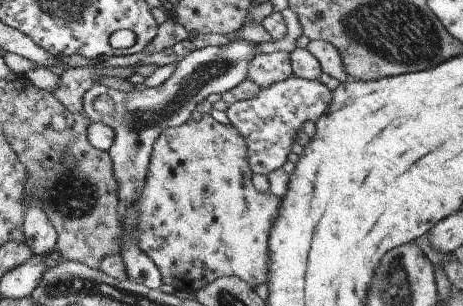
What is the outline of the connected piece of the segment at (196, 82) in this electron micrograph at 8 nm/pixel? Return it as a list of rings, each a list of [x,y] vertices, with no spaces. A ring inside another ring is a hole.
[[[233,40],[224,46],[205,46],[195,49],[187,56],[175,63],[174,72],[168,76],[163,83],[156,87],[146,87],[144,90],[134,90],[134,92],[119,92],[112,88],[107,88],[101,84],[93,84],[81,98],[83,112],[91,119],[92,123],[102,123],[109,126],[114,131],[112,146],[107,150],[111,160],[112,174],[117,184],[117,201],[119,202],[118,211],[120,224],[124,230],[124,236],[120,240],[120,258],[126,268],[126,278],[133,280],[136,284],[141,284],[150,290],[160,288],[162,279],[156,265],[142,250],[136,248],[136,242],[132,240],[132,228],[136,226],[136,208],[134,201],[138,200],[142,188],[144,188],[144,179],[146,178],[146,169],[151,153],[152,143],[162,130],[168,127],[180,126],[182,122],[190,119],[190,112],[196,108],[196,105],[202,102],[208,94],[221,94],[234,88],[246,79],[246,66],[248,62],[256,56],[256,44],[248,40]]]

